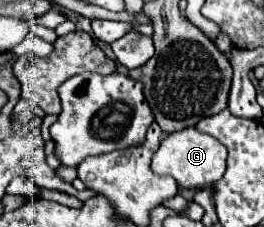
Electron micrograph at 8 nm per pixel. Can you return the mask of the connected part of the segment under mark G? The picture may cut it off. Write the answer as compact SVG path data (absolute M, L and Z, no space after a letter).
M187 128L187 130L167 134L161 140L161 146L155 152L153 162L151 162L151 170L155 174L159 174L159 176L175 178L177 184L183 186L183 188L201 190L201 188L211 186L211 184L215 184L217 180L223 178L225 158L227 158L227 150L225 150L225 146L221 142L217 142L209 134L197 132L195 128Z

